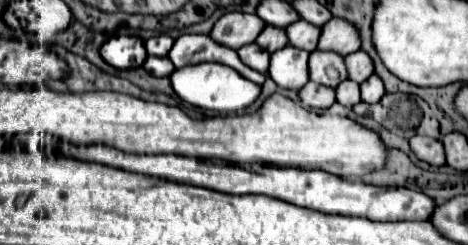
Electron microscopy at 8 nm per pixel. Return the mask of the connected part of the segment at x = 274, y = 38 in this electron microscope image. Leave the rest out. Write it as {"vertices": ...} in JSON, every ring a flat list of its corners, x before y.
{"vertices":[[266,25,264,31,258,35,256,43,258,43,264,51,274,53,274,51,278,51,278,49,282,49,282,47,288,45,288,37,286,37,286,31,284,31,284,29]]}

